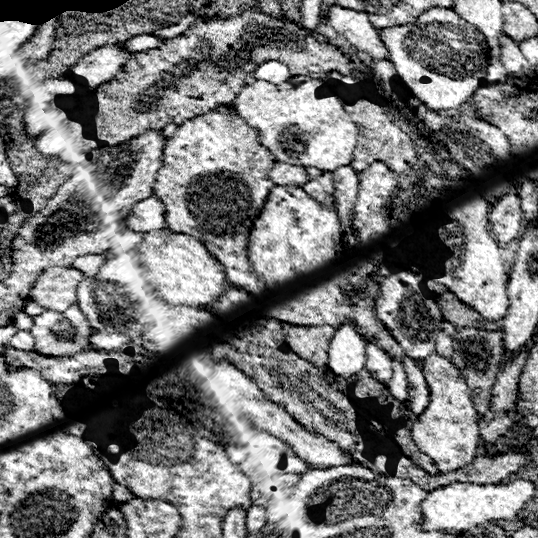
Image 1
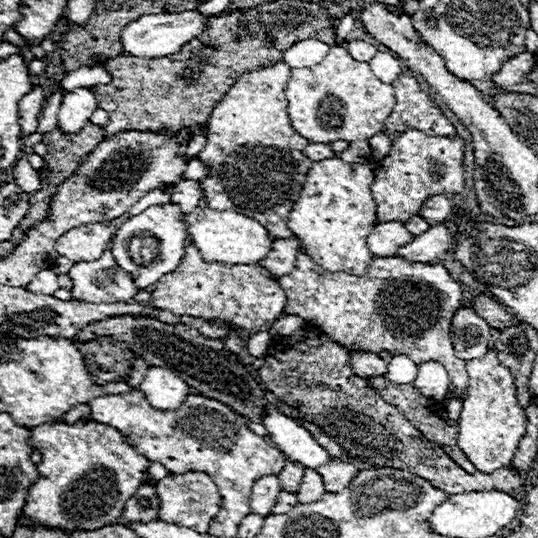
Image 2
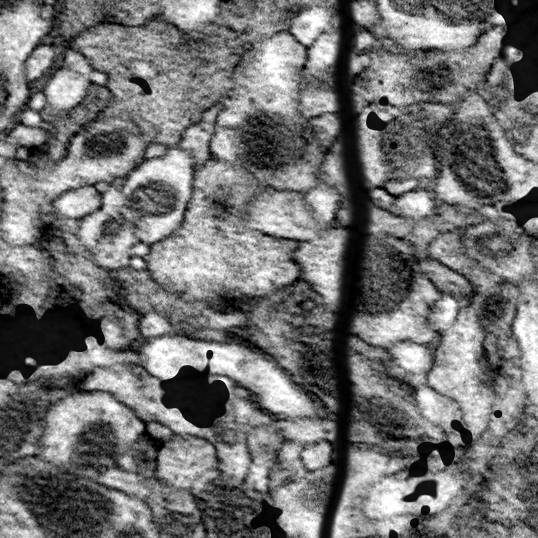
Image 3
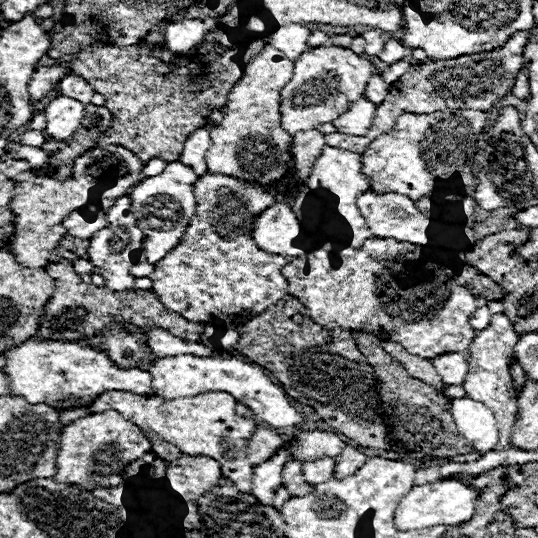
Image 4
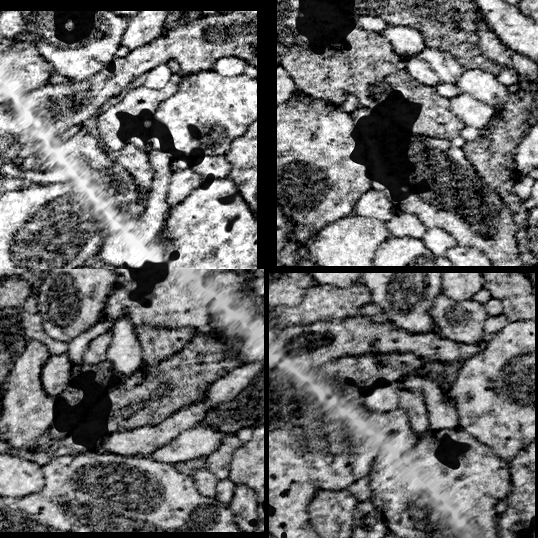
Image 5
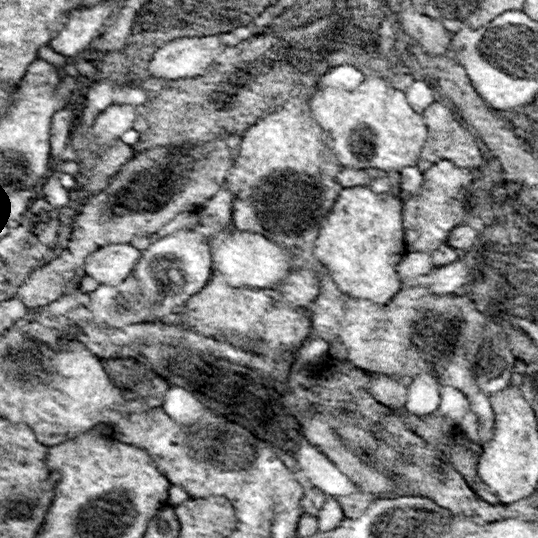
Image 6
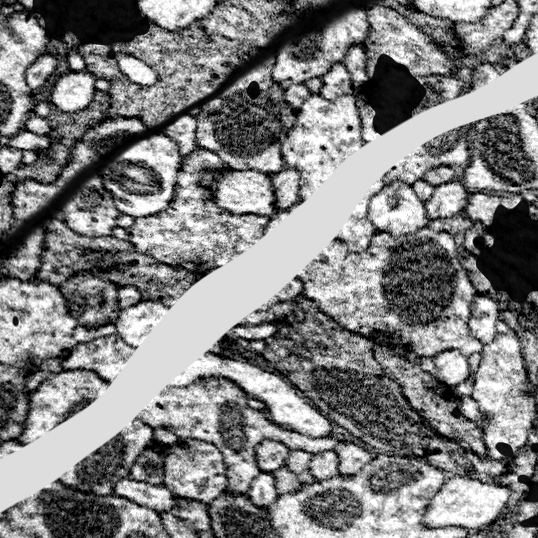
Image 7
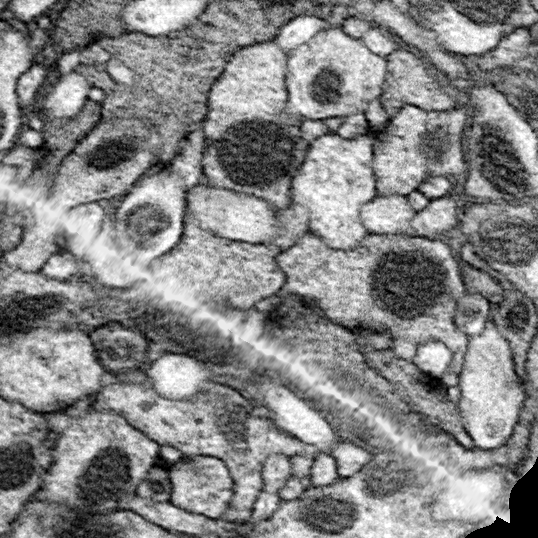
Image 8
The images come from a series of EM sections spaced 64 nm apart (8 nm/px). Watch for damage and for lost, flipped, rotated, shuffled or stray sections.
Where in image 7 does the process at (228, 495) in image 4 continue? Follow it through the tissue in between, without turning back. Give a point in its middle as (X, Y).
(243, 527)

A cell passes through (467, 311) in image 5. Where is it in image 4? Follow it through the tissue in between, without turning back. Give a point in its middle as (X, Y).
(114, 252)

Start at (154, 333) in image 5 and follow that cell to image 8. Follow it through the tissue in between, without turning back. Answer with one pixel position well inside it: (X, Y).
(378, 341)

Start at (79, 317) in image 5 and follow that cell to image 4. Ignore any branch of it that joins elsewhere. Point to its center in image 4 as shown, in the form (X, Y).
(481, 318)

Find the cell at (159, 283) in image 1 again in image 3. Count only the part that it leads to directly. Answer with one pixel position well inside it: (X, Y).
(277, 213)

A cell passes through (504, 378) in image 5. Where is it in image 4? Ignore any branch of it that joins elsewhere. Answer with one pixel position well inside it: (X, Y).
(62, 374)

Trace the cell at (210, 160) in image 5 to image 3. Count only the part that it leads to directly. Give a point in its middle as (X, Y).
(327, 126)

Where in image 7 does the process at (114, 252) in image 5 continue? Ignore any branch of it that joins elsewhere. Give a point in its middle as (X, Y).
(448, 200)

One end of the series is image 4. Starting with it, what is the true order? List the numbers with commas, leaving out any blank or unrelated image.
4, 3, 7, 8, 2, 6, 1, 5

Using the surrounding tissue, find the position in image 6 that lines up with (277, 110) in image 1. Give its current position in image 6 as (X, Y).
(350, 114)

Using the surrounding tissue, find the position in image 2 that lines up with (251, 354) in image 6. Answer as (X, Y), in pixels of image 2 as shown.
(226, 330)

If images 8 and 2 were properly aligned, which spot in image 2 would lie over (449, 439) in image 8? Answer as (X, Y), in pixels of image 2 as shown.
(449, 463)

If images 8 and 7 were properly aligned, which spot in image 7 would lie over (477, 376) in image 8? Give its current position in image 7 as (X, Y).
(492, 385)

